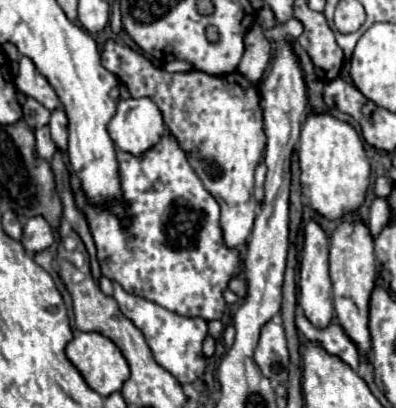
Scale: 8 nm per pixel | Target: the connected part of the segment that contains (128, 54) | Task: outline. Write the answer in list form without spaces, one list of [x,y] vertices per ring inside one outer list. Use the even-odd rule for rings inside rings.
[[[114,41],[104,45],[102,63],[128,87],[132,97],[148,97],[158,105],[168,131],[190,155],[192,169],[222,209],[220,227],[224,243],[230,249],[246,245],[258,207],[258,201],[252,197],[254,169],[260,163],[266,145],[258,87],[244,79],[238,71],[216,77],[204,71],[166,73],[136,51]],[[214,171],[218,171],[220,177],[212,175]]]

